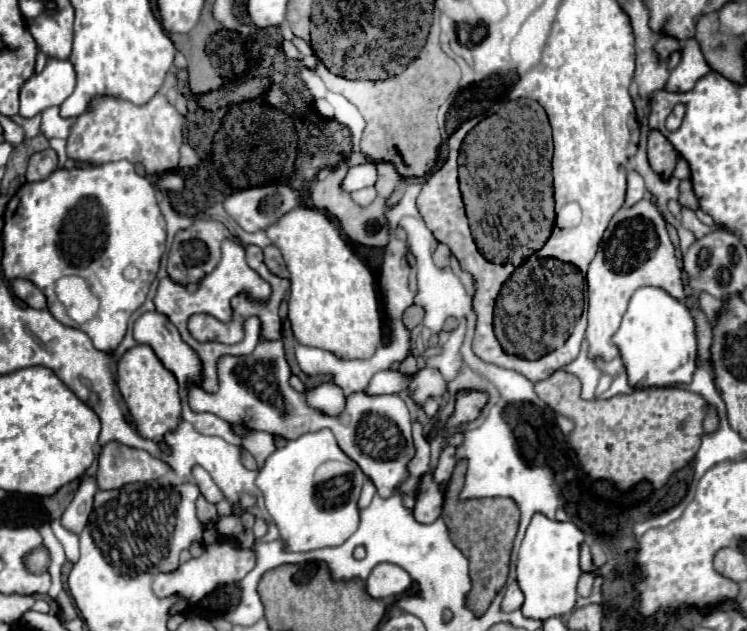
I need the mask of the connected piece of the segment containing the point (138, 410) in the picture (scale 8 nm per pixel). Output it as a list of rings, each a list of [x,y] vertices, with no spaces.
[[[135,345],[119,359],[117,387],[125,401],[127,413],[141,437],[161,441],[165,433],[177,429],[181,419],[181,399],[175,375],[163,367],[149,345]]]

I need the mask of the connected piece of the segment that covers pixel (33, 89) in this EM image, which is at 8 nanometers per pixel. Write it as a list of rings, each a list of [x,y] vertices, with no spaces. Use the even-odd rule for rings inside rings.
[[[47,59],[41,73],[33,73],[21,87],[21,117],[35,117],[47,107],[61,105],[75,89],[75,69],[67,59]]]

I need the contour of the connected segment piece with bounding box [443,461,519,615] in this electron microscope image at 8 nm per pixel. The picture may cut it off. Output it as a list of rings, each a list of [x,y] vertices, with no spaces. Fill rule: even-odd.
[[[459,461],[453,471],[453,477],[447,483],[443,519],[449,527],[451,541],[469,559],[469,573],[471,573],[473,589],[471,589],[467,603],[477,615],[481,615],[489,607],[489,603],[493,601],[497,591],[507,583],[513,539],[515,539],[517,527],[519,527],[519,509],[513,499],[503,499],[503,497],[459,501],[457,495],[463,487],[463,477],[465,477],[465,463]]]

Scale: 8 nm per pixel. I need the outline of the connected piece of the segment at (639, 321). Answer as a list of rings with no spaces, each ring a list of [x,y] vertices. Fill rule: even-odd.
[[[641,287],[635,291],[635,295],[629,301],[629,307],[623,315],[621,327],[613,335],[613,343],[617,345],[621,353],[621,361],[627,369],[629,385],[633,389],[645,389],[645,387],[665,387],[675,383],[691,383],[695,373],[695,359],[697,359],[697,335],[695,335],[695,321],[685,307],[685,303],[671,299],[667,291],[657,287]]]

